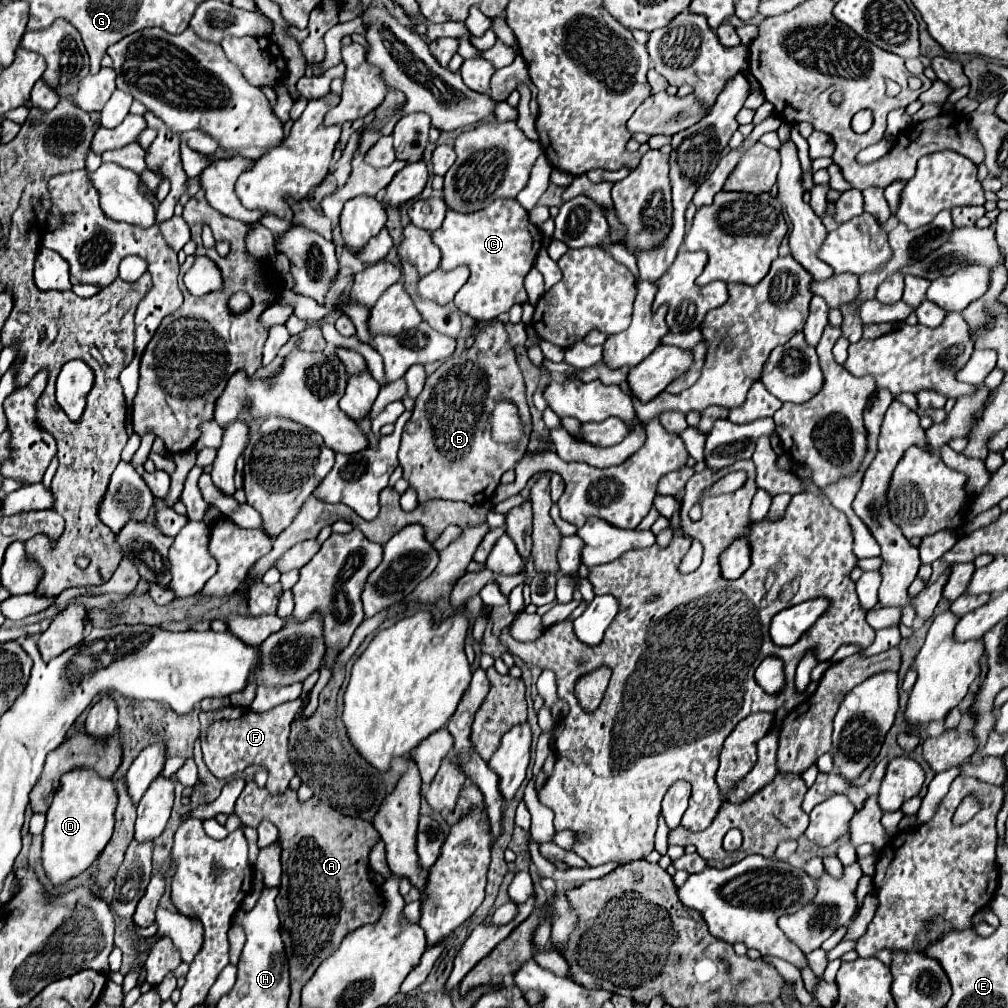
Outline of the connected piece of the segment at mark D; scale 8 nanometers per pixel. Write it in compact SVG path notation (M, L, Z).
M74 769L62 775L60 787L46 813L46 827L42 833L42 867L52 885L64 885L72 877L84 873L102 853L112 837L116 803L118 793L114 783L98 777L92 769Z

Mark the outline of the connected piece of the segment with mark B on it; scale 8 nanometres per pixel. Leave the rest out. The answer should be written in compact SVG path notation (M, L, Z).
M494 319L488 323L480 323L474 331L478 331L474 345L462 357L442 361L442 365L426 379L424 391L418 395L412 417L406 423L404 433L402 433L398 459L404 469L404 479L418 493L418 503L426 503L428 499L452 499L452 501L464 501L470 505L490 501L494 495L494 489L500 483L502 473L508 469L514 469L516 463L524 457L526 447L528 447L526 439L514 447L496 445L492 441L490 415L494 411L494 403L500 397L508 397L516 401L524 417L524 423L530 423L530 407L526 401L526 385L522 379L522 371L516 363L514 349L508 343L504 325Z

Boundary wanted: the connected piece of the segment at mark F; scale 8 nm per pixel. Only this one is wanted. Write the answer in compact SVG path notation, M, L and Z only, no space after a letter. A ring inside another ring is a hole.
M310 693L306 699L286 701L266 713L256 715L250 709L224 707L224 709L202 711L200 713L200 741L202 753L208 769L218 779L228 779L238 771L244 771L248 765L264 765L268 769L268 791L272 795L284 793L288 789L290 779L294 777L292 763L288 759L288 731L290 723L310 701Z

